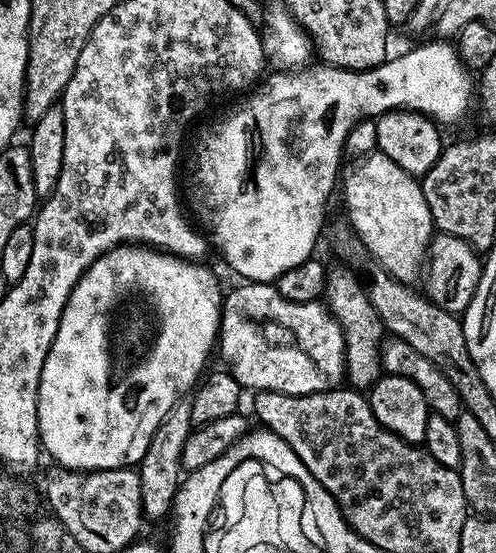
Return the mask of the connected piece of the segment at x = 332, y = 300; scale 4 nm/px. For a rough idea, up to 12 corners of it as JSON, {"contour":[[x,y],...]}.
{"contour":[[351,267],[327,274],[325,304],[345,343],[345,381],[370,390],[385,330]]}

